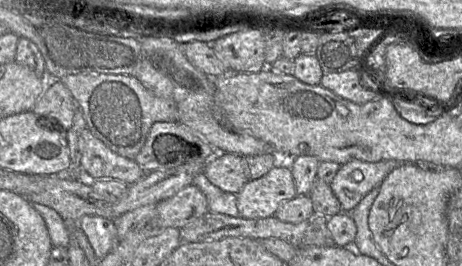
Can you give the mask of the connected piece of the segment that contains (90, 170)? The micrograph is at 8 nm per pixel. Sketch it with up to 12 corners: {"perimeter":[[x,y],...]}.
{"perimeter":[[88,128],[80,132],[79,165],[89,180],[132,185],[146,175]]}

